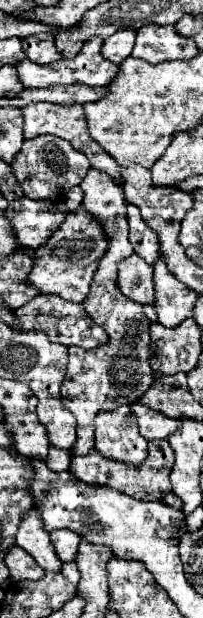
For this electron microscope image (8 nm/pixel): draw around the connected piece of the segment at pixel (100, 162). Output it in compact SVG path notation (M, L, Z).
M34 103L22 109L24 113L24 139L32 139L38 137L42 133L50 133L56 137L66 139L74 149L78 149L80 153L84 153L90 161L90 165L94 169L100 169L104 173L108 173L116 185L122 185L122 177L120 177L120 165L88 135L86 129L86 117L82 111L82 105L50 105L50 103Z

